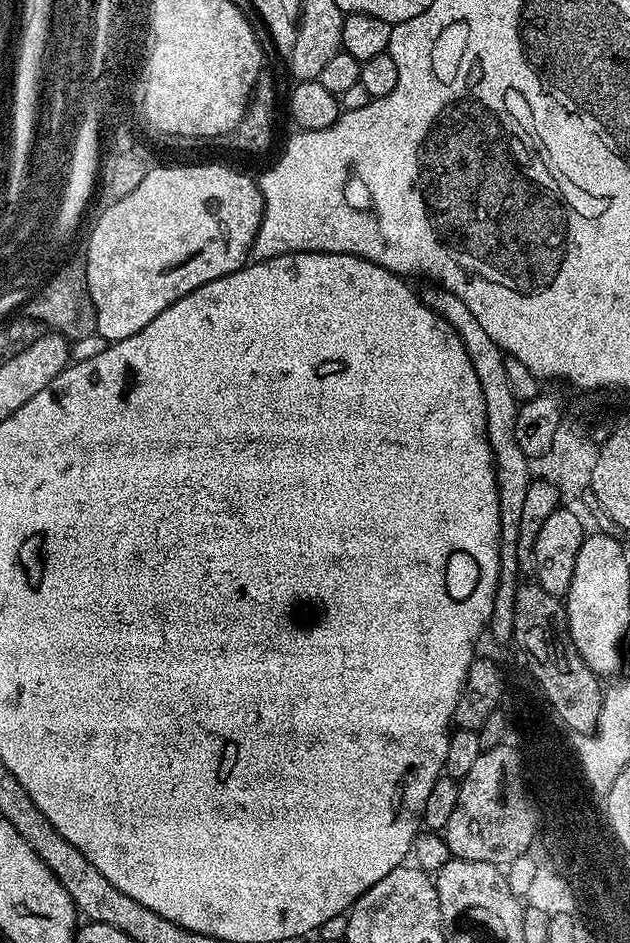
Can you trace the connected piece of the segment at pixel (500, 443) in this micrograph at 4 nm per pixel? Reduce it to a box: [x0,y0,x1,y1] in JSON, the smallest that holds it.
[419,286,534,640]

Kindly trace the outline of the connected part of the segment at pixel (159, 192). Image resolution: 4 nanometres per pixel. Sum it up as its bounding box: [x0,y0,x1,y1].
[86,164,264,342]

